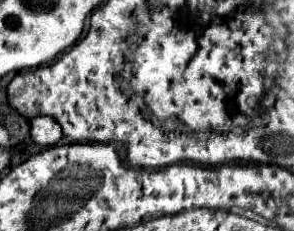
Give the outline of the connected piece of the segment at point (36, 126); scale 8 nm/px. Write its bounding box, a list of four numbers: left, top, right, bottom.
[31,115,63,147]

